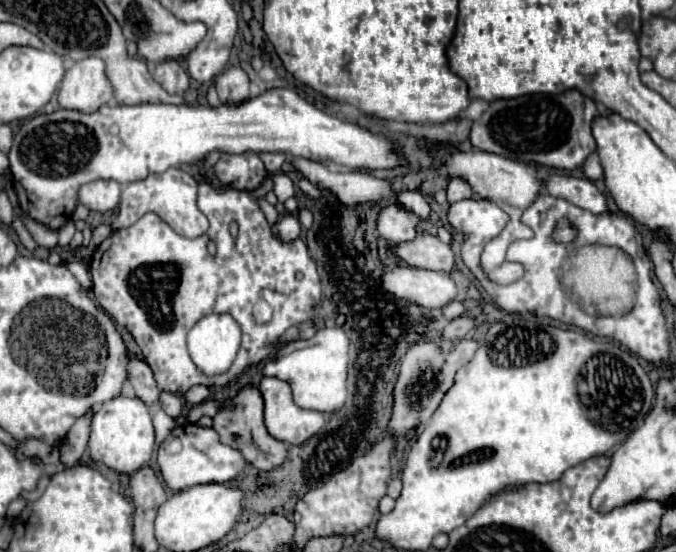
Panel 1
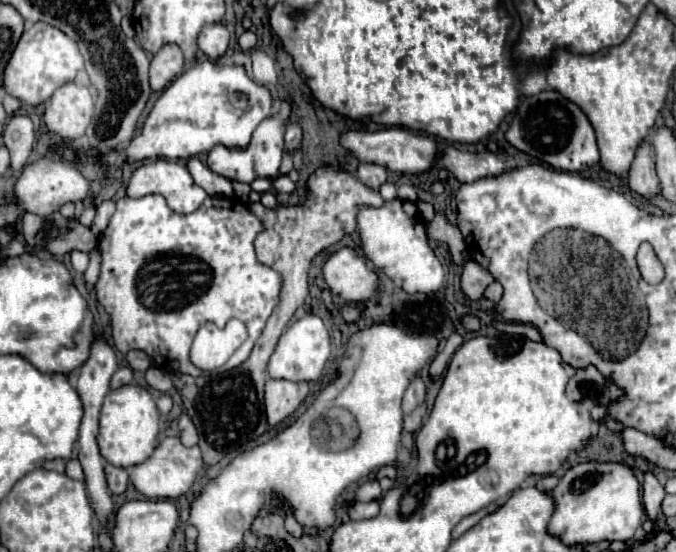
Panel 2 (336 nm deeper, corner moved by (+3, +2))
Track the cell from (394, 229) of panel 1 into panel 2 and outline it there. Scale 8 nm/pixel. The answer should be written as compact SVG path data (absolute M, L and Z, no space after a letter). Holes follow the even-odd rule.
M360 164L358 166L358 180L372 190L380 190L380 186L386 182L386 178L388 178L386 168L382 168L378 164Z

